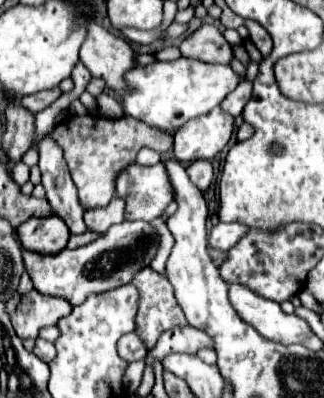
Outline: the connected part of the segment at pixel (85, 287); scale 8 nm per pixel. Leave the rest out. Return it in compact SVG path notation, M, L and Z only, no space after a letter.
M120 222L94 242L80 248L64 248L54 256L44 256L22 248L26 272L30 274L34 288L48 296L58 296L78 306L88 294L102 294L118 286L130 284L132 278L150 266L160 246L160 236L150 222Z

